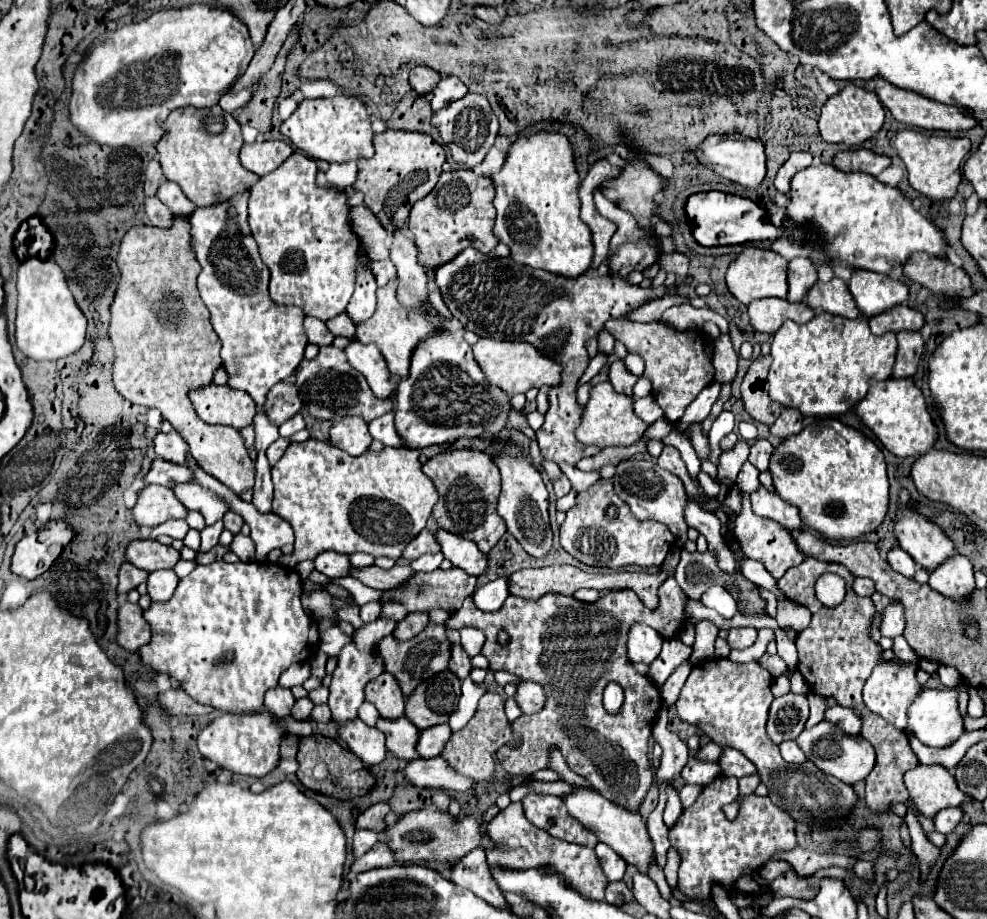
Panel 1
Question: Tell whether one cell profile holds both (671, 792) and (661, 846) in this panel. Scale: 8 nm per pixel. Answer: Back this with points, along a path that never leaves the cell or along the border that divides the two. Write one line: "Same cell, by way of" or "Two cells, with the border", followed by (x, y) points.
Two cells, with the border (664, 784), (667, 800), (665, 801), (663, 819), (664, 822), (669, 826), (669, 828)

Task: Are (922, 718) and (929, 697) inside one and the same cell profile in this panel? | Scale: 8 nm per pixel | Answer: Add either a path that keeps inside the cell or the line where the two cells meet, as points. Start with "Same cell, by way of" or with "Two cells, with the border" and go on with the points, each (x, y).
Same cell, by way of (926, 709)

